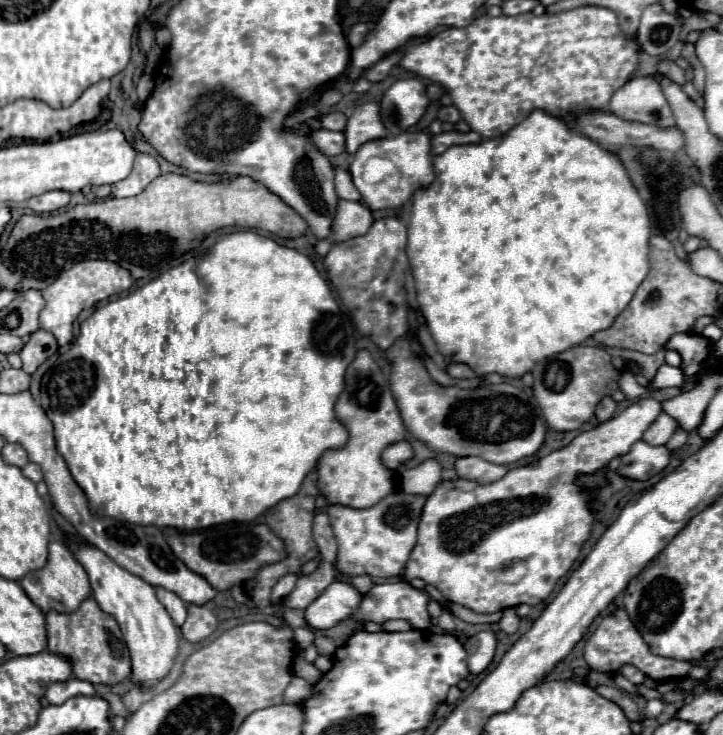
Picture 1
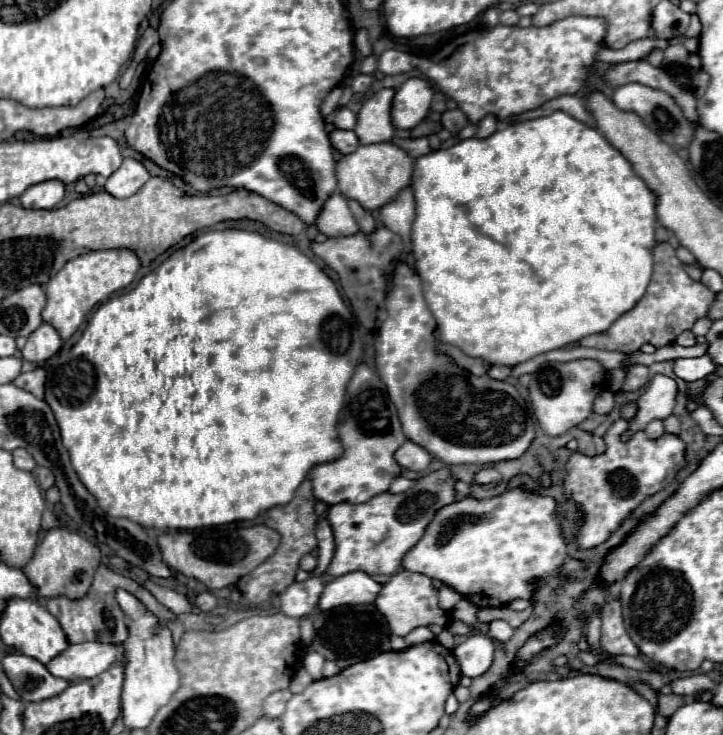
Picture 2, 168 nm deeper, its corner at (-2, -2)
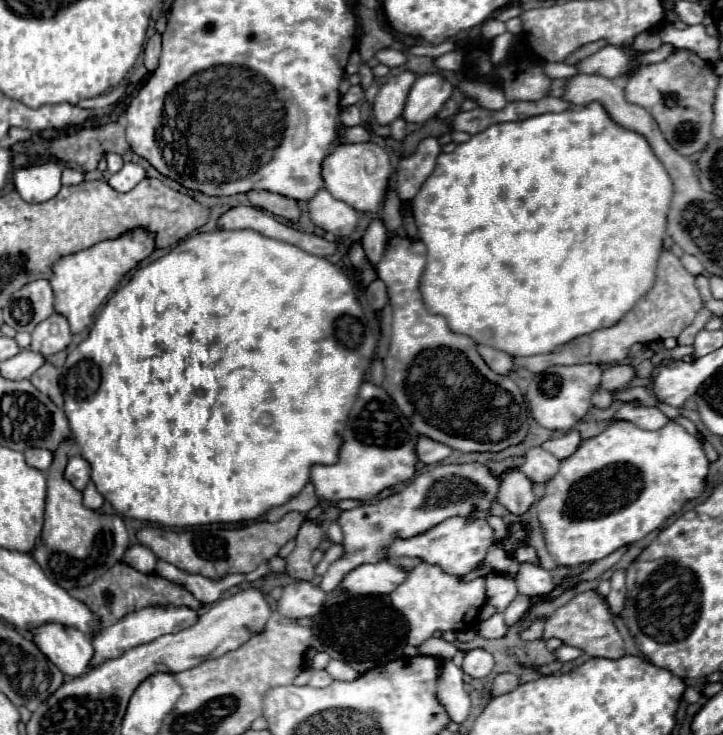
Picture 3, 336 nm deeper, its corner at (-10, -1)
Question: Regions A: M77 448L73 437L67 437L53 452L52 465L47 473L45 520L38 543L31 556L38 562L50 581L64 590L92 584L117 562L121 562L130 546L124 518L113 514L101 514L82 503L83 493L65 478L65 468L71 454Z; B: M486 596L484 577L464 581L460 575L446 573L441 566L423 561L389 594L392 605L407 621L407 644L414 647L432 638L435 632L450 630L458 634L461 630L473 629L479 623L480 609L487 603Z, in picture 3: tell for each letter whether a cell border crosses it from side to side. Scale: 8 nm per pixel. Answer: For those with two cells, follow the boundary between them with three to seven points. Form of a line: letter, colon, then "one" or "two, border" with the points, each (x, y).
A: one
B: one

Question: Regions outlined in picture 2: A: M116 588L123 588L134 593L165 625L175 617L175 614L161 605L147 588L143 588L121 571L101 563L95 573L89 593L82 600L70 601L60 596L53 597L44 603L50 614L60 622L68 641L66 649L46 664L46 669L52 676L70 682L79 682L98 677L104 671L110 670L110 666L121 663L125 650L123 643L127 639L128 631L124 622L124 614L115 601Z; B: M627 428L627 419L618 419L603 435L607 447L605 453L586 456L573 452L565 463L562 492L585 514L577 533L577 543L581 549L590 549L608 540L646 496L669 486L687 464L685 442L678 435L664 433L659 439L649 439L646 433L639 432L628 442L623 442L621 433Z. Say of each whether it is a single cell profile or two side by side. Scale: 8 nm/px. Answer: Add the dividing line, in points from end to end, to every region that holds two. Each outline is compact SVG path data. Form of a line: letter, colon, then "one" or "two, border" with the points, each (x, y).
A: two, border (68, 644), (89, 640), (122, 645)
B: one

